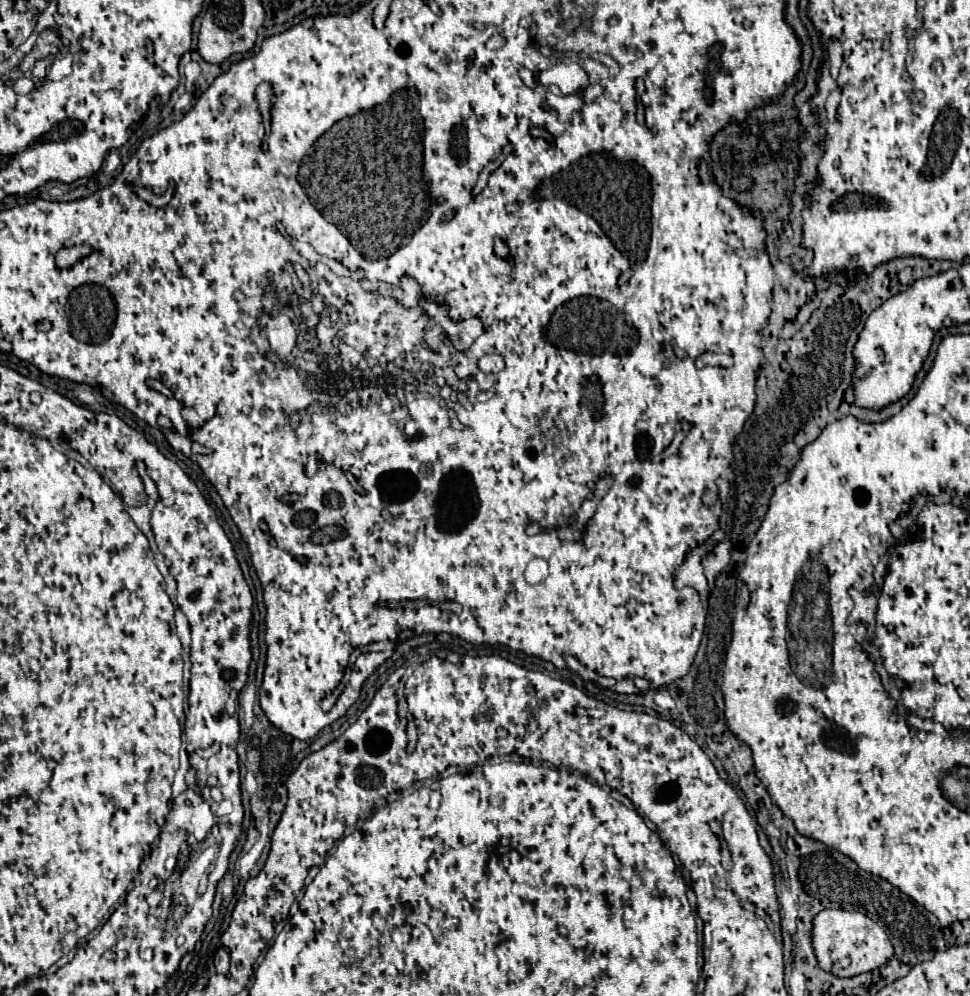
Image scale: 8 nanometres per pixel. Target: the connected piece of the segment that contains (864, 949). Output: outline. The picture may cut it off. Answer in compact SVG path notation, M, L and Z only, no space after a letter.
M825 909L813 919L811 939L819 967L823 971L831 971L837 977L855 977L863 971L879 969L879 965L887 965L887 961L893 957L893 945L881 925L857 911Z

